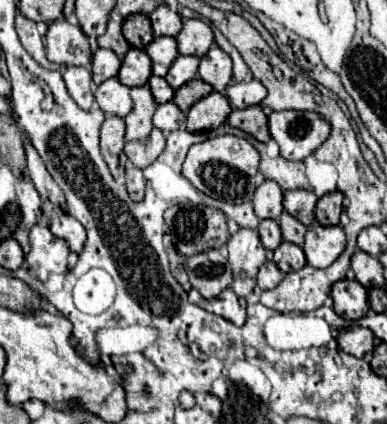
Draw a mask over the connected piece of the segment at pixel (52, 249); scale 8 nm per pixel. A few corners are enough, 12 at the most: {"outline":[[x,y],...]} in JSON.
{"outline":[[50,228],[30,230],[30,272],[46,282],[66,272],[68,244]]}

